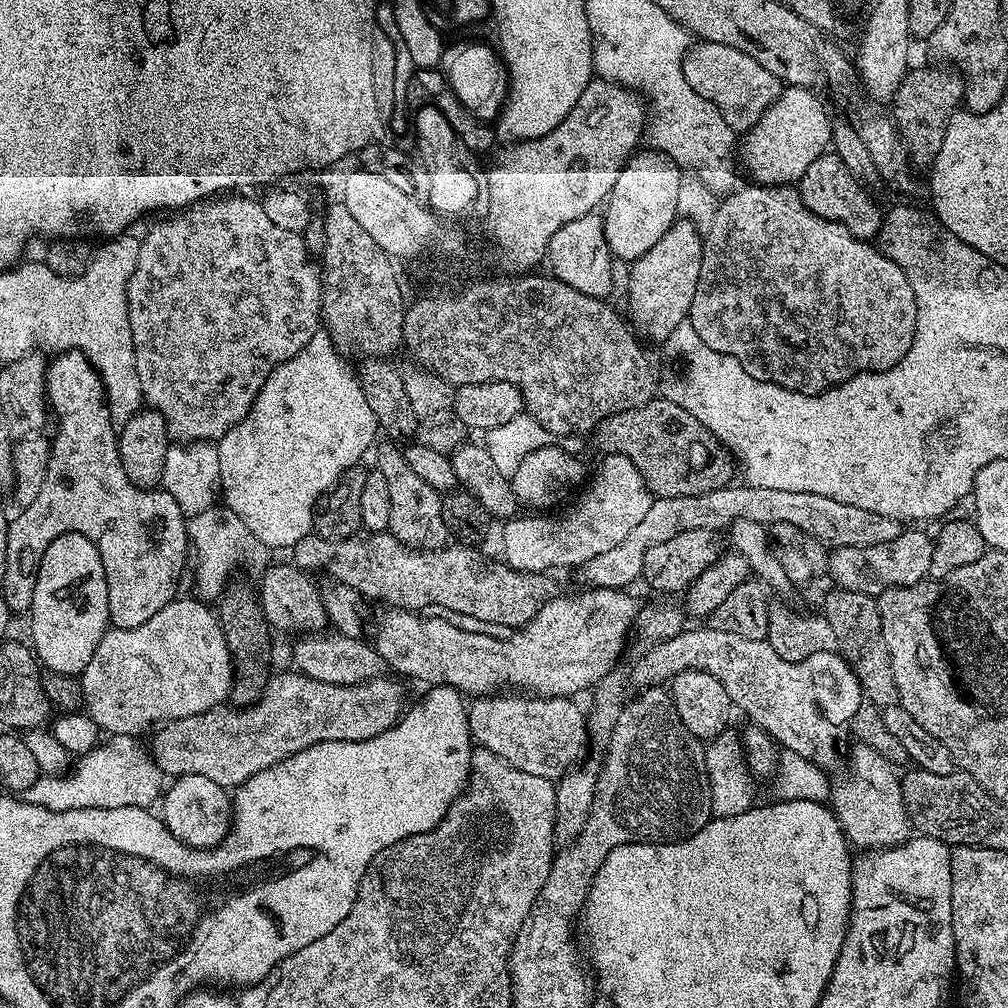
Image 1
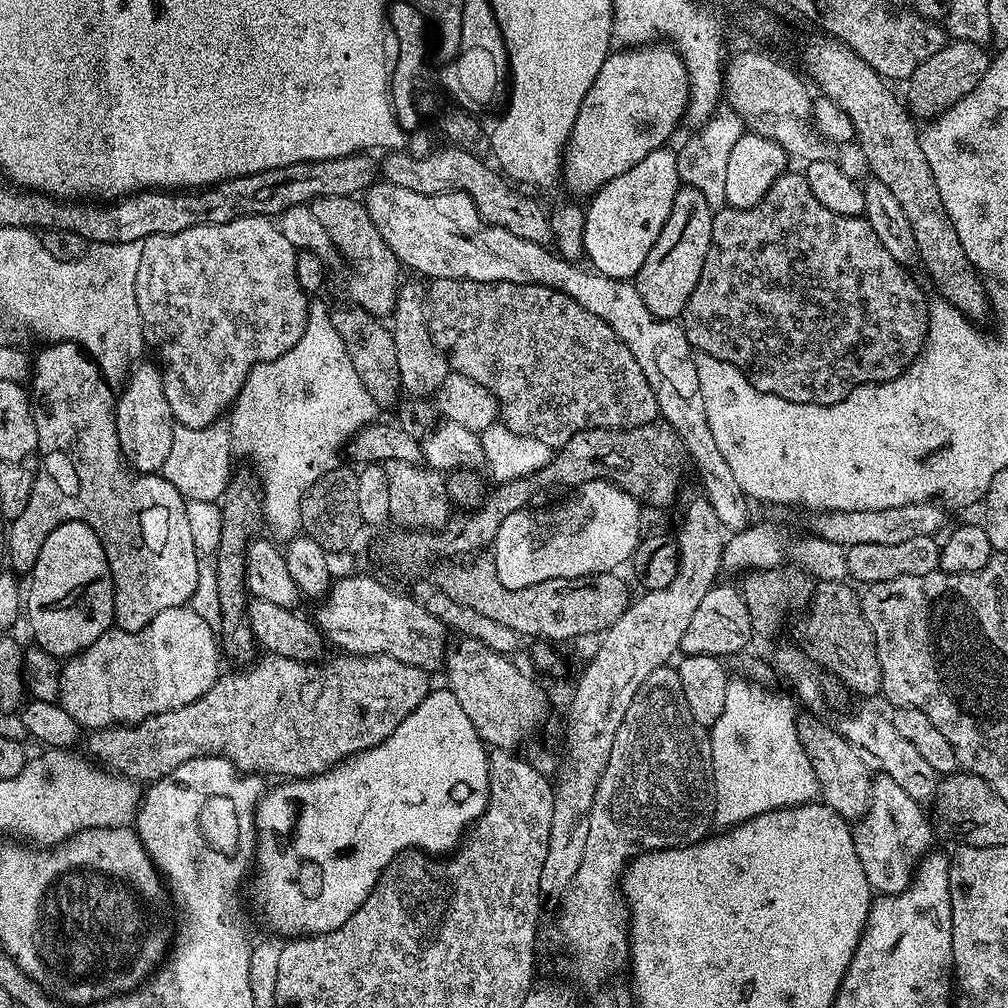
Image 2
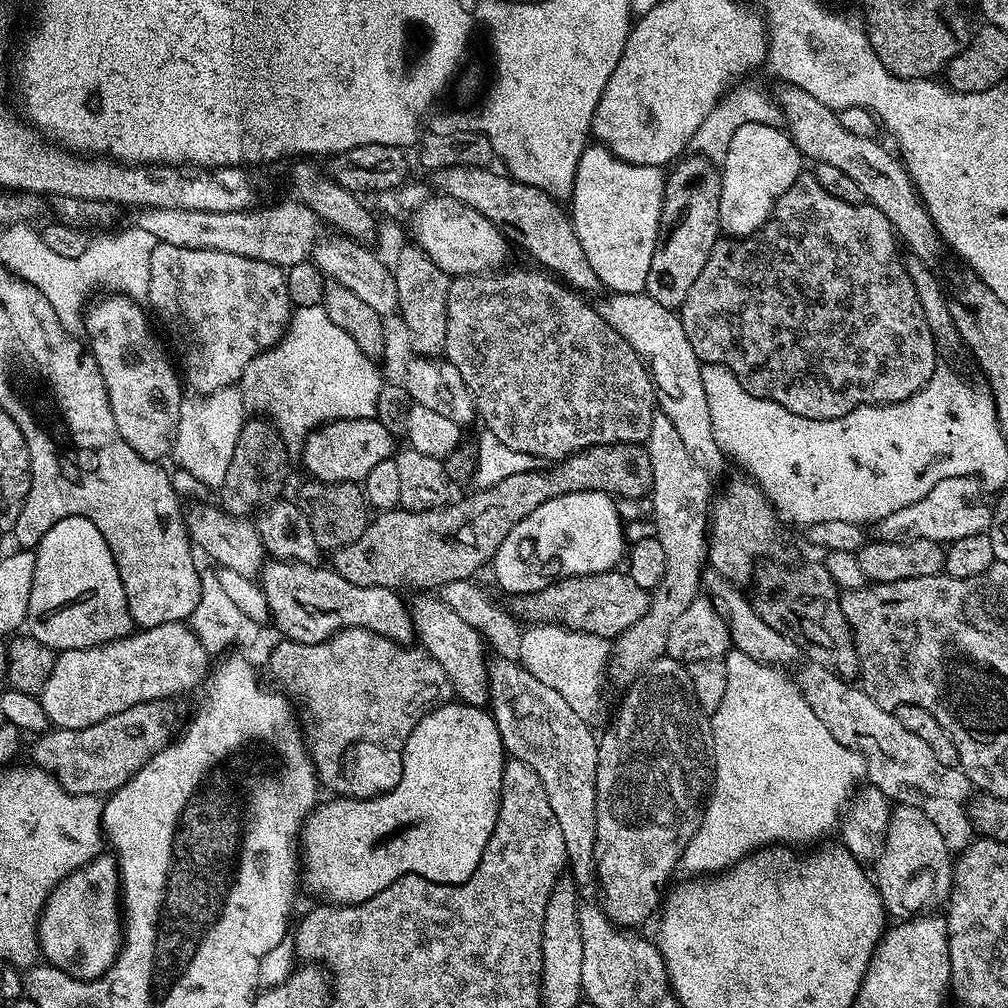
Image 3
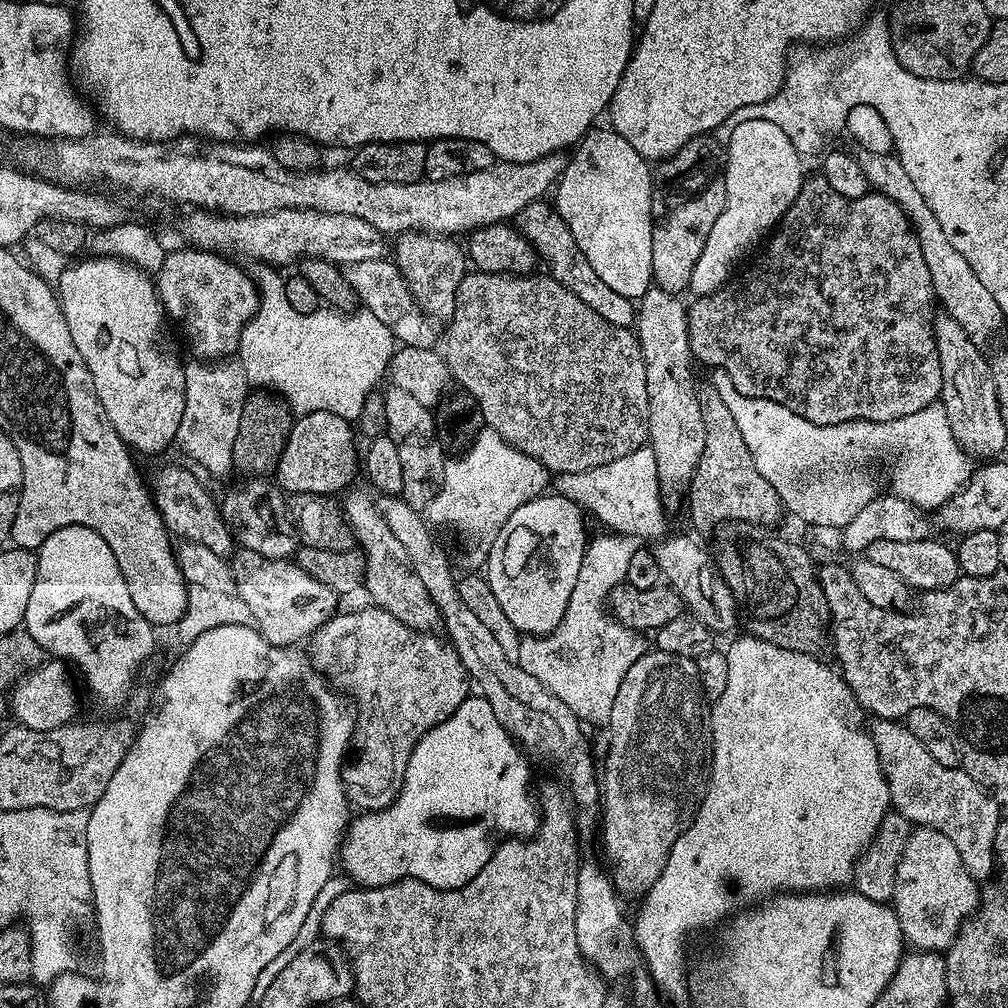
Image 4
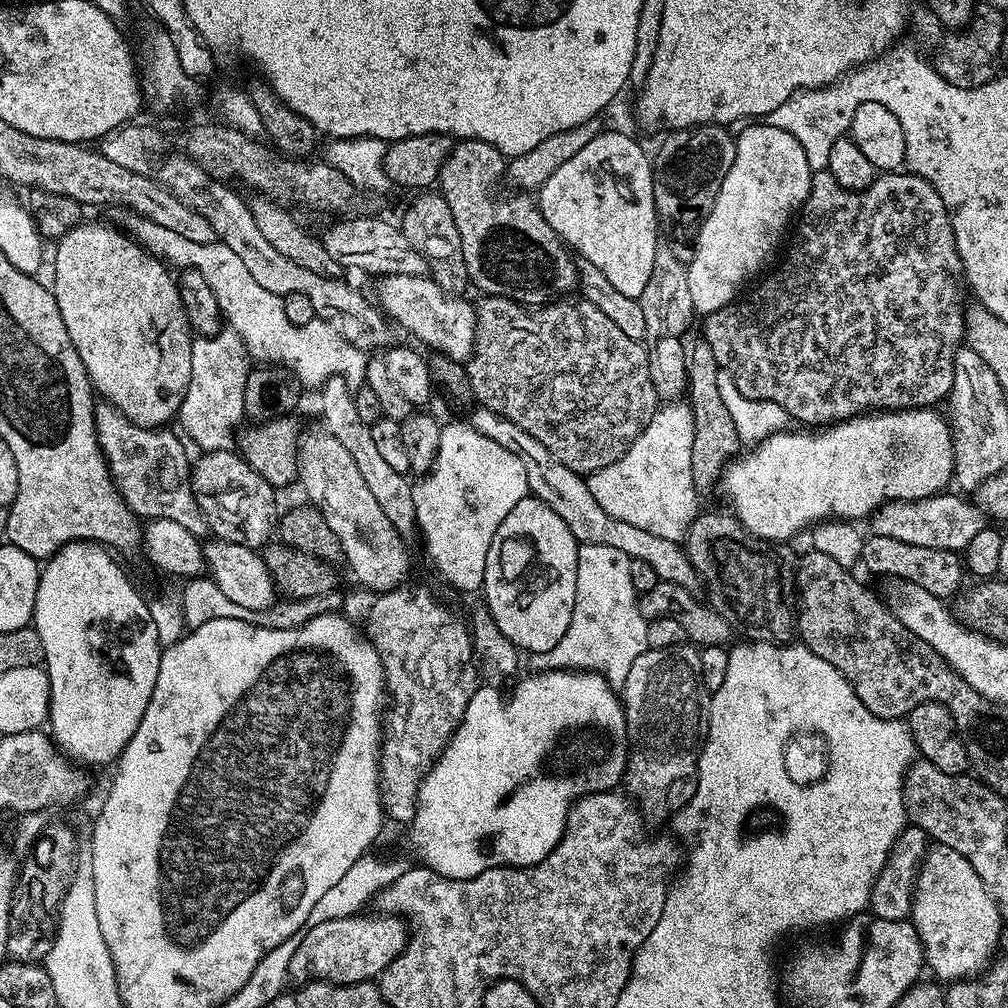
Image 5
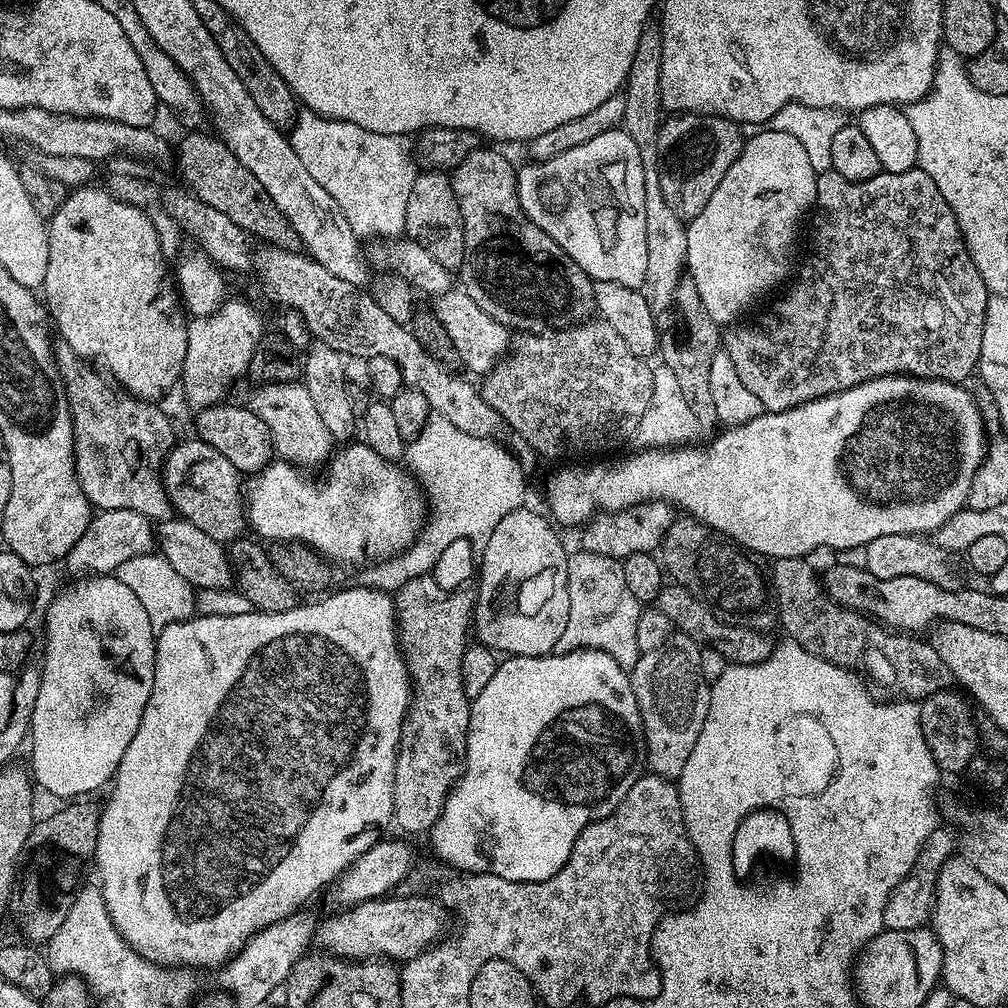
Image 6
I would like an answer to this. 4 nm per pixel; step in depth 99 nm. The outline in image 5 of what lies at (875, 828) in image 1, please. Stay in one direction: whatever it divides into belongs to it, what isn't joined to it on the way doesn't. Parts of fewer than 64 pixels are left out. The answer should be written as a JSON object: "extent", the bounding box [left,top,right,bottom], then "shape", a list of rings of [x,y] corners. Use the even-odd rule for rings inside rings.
{"extent":[910,843,1006,982],"shape":[[[933,843],[920,870],[916,874],[916,887],[912,890],[912,915],[910,923],[916,928],[918,938],[924,947],[924,963],[927,971],[937,976],[937,981],[959,982],[969,978],[976,978],[987,969],[997,955],[1002,943],[1000,931],[1006,924],[1001,916],[994,898],[990,898],[990,890],[982,886],[982,878],[974,871],[974,866],[958,850],[950,850],[950,846]]]}

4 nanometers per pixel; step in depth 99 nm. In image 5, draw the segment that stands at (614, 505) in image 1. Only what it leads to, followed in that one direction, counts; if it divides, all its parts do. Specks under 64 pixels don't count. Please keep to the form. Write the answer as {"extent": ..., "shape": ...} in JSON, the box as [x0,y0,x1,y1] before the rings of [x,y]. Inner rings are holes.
{"extent":[482,494,578,654],"shape":[[[529,494],[526,498],[522,498],[522,502],[518,502],[518,506],[514,506],[514,510],[510,510],[510,514],[506,514],[506,518],[502,518],[502,526],[498,526],[498,530],[490,542],[490,550],[486,554],[486,574],[484,575],[482,596],[488,599],[486,609],[493,616],[498,630],[510,640],[517,650],[523,650],[524,652],[526,650],[528,654],[535,654],[546,650],[554,650],[554,646],[558,646],[562,634],[566,634],[566,626],[570,626],[570,614],[574,614],[574,590],[576,589],[577,570],[578,541],[574,538],[574,534],[570,534],[570,526],[566,526],[566,522],[562,522],[562,518],[558,518],[558,514],[554,514],[554,510],[550,510],[550,506],[546,506],[546,502],[542,502],[536,496]]]}

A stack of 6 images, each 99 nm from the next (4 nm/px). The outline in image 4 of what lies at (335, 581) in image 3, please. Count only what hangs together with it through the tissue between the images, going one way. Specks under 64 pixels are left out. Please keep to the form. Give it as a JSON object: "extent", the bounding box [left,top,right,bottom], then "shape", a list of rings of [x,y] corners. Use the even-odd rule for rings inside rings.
{"extent":[230,547,337,648],"shape":[[[237,547],[230,557],[230,563],[236,583],[236,595],[244,603],[245,613],[250,617],[256,631],[261,632],[266,642],[274,646],[286,648],[299,645],[301,643],[299,640],[307,641],[330,617],[337,615],[336,592],[330,590],[330,586],[322,586],[322,582],[318,582],[316,578],[310,578],[291,559],[271,560],[262,554],[254,554],[254,550]]]}

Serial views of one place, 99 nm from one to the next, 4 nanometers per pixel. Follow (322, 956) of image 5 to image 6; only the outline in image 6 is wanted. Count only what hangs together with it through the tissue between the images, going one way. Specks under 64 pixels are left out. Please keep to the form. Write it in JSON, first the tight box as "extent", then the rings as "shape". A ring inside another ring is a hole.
{"extent":[314,894,450,962],"shape":[[[389,894],[379,900],[367,900],[354,904],[345,910],[338,910],[334,916],[321,919],[316,926],[314,944],[321,953],[330,956],[340,956],[344,960],[378,960],[387,958],[393,962],[407,962],[418,958],[445,935],[444,927],[450,920],[449,909],[440,903],[439,899],[423,894]]]}

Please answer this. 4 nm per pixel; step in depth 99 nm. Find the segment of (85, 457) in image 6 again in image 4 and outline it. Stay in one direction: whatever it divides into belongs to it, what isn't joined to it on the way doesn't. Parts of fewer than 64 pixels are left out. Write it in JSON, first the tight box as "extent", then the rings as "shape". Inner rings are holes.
{"extent":[150,464,234,557],"shape":[[[168,464],[165,468],[157,470],[156,477],[150,480],[150,491],[152,499],[156,501],[156,509],[159,510],[160,517],[164,519],[164,525],[168,527],[169,533],[175,534],[177,537],[179,537],[178,535],[184,536],[180,538],[183,538],[187,543],[206,546],[206,550],[214,550],[214,554],[219,556],[231,557],[234,551],[232,531],[226,526],[224,517],[220,515],[217,501],[215,499],[212,501],[211,494],[200,485],[199,478],[191,472],[193,469],[188,468],[179,468],[176,464]]]}

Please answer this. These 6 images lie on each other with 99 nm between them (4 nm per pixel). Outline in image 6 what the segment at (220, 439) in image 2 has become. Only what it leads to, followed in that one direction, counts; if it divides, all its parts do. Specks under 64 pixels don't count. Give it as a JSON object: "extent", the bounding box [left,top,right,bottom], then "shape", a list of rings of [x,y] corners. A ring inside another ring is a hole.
{"extent":[180,298,263,409],"shape":[[[242,298],[225,299],[223,306],[214,314],[189,319],[180,390],[194,406],[193,409],[208,408],[225,397],[223,394],[229,382],[247,371],[256,342],[263,334],[259,312]]]}

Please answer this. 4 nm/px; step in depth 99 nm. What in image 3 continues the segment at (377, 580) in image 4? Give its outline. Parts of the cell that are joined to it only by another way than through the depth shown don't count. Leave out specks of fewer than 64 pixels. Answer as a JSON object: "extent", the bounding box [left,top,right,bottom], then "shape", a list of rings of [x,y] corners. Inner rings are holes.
{"extent":[410,594,489,706],"shape":[[[416,594],[410,600],[412,627],[419,647],[446,670],[446,678],[450,678],[452,691],[465,704],[484,706],[489,703],[488,666],[489,653],[486,643],[477,630],[466,622],[462,613],[456,613],[436,594]]]}

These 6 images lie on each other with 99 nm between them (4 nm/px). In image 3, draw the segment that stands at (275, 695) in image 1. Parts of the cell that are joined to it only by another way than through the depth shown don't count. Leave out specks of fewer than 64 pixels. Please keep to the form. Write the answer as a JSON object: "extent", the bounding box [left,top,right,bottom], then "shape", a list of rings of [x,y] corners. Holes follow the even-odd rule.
{"extent":[31,628,453,800],"shape":[[[344,628],[336,632],[328,640],[323,640],[317,644],[295,644],[292,640],[281,639],[280,644],[272,648],[272,653],[268,656],[268,672],[277,680],[275,683],[293,701],[300,700],[299,707],[302,709],[302,731],[306,737],[306,743],[310,749],[312,765],[316,767],[316,778],[325,789],[329,788],[329,793],[340,798],[351,798],[353,800],[369,800],[371,796],[379,796],[381,792],[389,792],[394,786],[398,786],[400,773],[402,771],[402,753],[404,743],[410,738],[414,726],[426,715],[439,708],[441,704],[449,703],[453,699],[452,683],[450,678],[446,678],[446,670],[434,662],[434,658],[429,656],[423,648],[419,646],[405,646],[394,642],[390,638],[382,638],[365,628]],[[155,700],[138,706],[130,706],[130,710],[122,710],[110,718],[102,718],[102,722],[94,722],[85,728],[70,730],[53,727],[43,734],[37,735],[32,744],[31,763],[48,773],[74,796],[98,796],[116,792],[128,779],[154,754],[158,754],[170,742],[168,724],[176,720],[176,712],[168,700]]]}

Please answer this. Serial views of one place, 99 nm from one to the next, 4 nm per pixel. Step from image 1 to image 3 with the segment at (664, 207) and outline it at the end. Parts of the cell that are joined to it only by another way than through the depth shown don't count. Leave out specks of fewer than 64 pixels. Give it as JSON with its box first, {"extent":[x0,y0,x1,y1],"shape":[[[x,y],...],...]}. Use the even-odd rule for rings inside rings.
{"extent":[570,143,664,293],"shape":[[[589,143],[578,162],[570,201],[572,225],[586,250],[586,259],[609,293],[643,292],[650,258],[660,239],[660,215],[664,205],[663,167],[638,166],[617,160],[609,148]]]}

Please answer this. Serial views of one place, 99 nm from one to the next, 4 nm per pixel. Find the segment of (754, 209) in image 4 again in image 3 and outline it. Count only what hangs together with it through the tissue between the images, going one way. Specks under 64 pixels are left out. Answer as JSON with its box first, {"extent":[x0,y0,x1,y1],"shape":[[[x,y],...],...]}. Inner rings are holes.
{"extent":[718,122,802,238],"shape":[[[758,122],[738,126],[728,143],[720,174],[718,214],[721,233],[728,238],[756,236],[768,221],[778,198],[782,198],[802,175],[800,163],[800,151],[783,127]]]}

